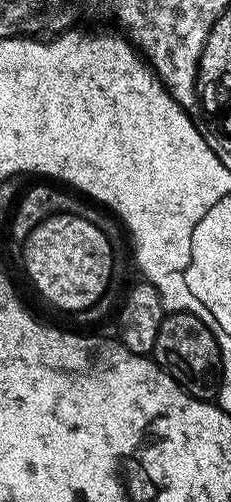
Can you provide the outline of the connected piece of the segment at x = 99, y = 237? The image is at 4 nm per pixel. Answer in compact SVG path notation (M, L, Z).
M51 216L41 222L22 241L23 268L35 288L51 304L78 314L100 303L111 284L115 256L107 235L80 216Z

